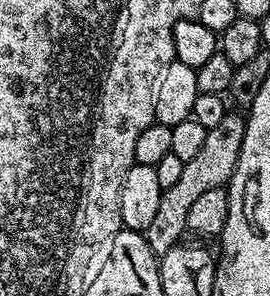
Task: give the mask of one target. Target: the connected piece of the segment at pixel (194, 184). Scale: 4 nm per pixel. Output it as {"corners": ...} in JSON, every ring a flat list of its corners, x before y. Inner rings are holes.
{"corners":[[226,113,222,117,222,121,218,121,218,125,214,125,214,129,210,129,206,133,206,141,202,144,198,157,190,157,190,161,182,169,182,174,178,176,178,182,170,185,170,189,160,192,158,214,154,216,154,221,146,233,150,249,157,257,165,255,171,247,177,246,183,240,180,238,188,231,186,216,188,216,190,208,194,206,194,200,201,193,224,187,232,182,232,174,238,165,238,157,242,153,245,133,245,116]]}

